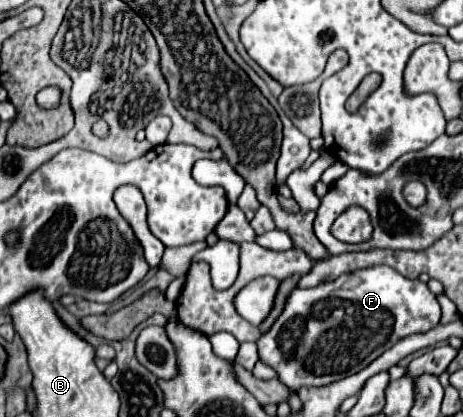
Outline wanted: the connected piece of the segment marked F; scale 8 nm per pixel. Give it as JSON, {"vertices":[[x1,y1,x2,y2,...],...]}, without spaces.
{"vertices":[[376,265,372,269,358,269,354,273,344,273,336,281,312,287,312,289,294,289,288,297,288,303,272,325,258,341,260,361,272,367,278,373,278,379,290,389,298,391,300,387,322,387,334,381,340,381,348,375,362,371,386,349,396,345,400,339,426,333,436,327,440,321,440,303,428,285,422,281,412,281,396,273,392,267]]}

